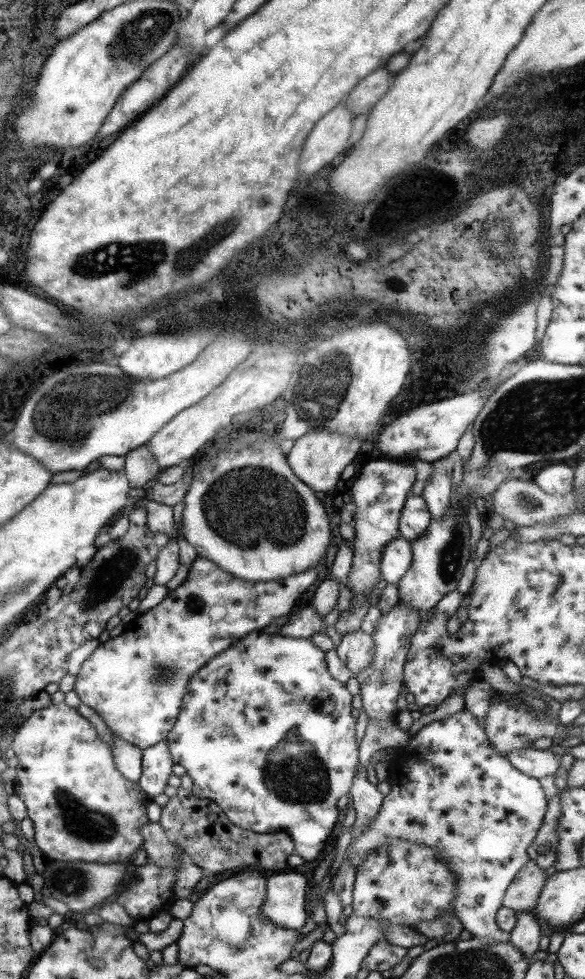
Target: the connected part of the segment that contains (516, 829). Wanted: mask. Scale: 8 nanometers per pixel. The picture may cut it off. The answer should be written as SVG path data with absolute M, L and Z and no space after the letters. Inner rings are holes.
M463 707L459 712L435 720L422 726L414 735L407 739L405 746L397 748L395 757L387 762L391 773L387 778L389 784L389 793L383 795L381 801L381 808L377 811L377 816L367 824L367 828L363 829L360 836L352 838L349 847L346 850L345 857L349 861L351 866L359 866L363 863L365 855L369 851L377 851L381 849L385 843L389 841L406 841L407 843L415 843L415 845L425 845L427 849L435 849L439 853L439 857L447 863L447 869L455 875L455 898L452 899L451 906L456 919L462 924L462 928L469 932L471 937L477 937L485 939L485 942L507 942L508 939L502 936L501 929L497 926L495 915L497 909L501 907L501 901L505 896L506 889L511 884L511 880L515 878L517 872L522 868L523 865L527 864L529 857L527 857L527 848L533 842L537 834L537 829L540 828L542 820L546 811L545 793L541 789L541 785L536 778L528 777L526 774L521 774L511 763L503 756L495 754L495 751L490 747L486 734L482 729L482 726L477 725L477 721Z

